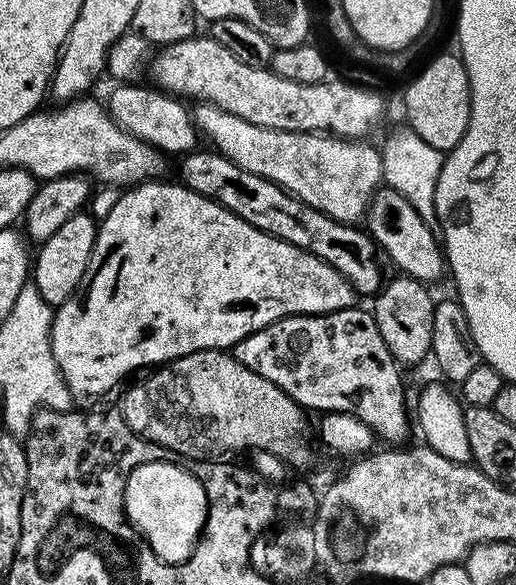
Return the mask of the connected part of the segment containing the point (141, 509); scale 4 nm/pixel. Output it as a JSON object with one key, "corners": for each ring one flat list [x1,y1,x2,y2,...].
{"corners":[[153,461,139,465,127,478,124,493,124,510,132,526,147,540,151,550,168,565,185,562,194,551,208,513,207,487,190,471,178,466,175,461]]}

